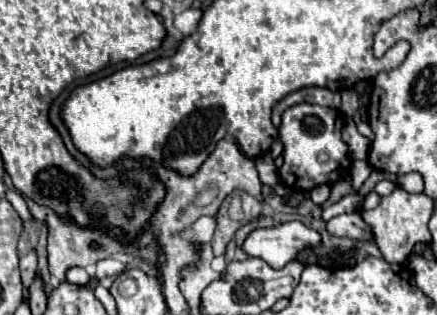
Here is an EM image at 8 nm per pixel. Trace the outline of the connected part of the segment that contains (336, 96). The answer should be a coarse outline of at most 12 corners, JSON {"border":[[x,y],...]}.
{"border":[[320,86],[300,88],[284,96],[272,110],[272,124],[298,102],[340,108],[340,92]]}

